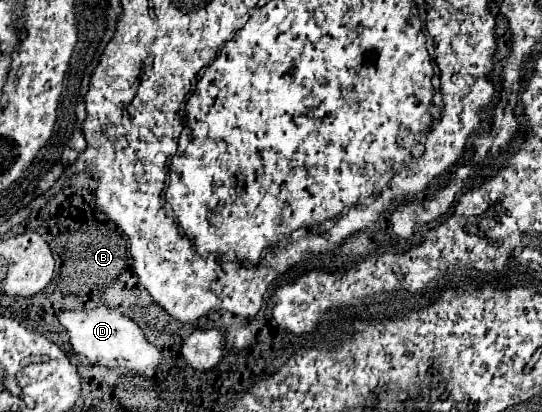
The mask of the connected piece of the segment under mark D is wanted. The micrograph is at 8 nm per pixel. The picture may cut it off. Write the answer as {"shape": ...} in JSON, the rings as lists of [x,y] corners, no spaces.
{"shape":[[[97,308],[91,312],[85,310],[63,310],[59,312],[59,322],[67,328],[71,338],[71,348],[75,354],[85,356],[91,364],[113,368],[113,370],[133,370],[139,374],[157,372],[163,364],[167,364],[169,356],[159,350],[159,346],[145,340],[141,328],[125,318],[123,314],[109,310],[109,308]]]}

